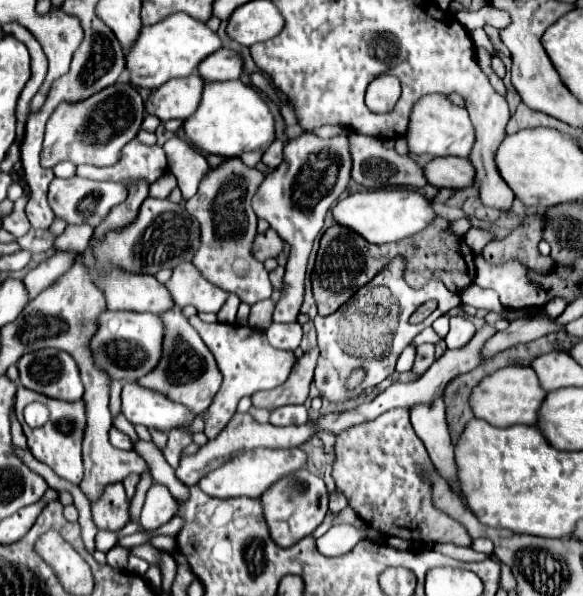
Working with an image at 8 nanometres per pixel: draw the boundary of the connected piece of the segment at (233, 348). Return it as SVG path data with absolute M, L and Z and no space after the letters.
M198 315L190 317L190 323L200 333L202 341L212 351L212 355L216 357L218 369L224 375L222 387L216 393L214 403L206 409L206 429L204 429L204 433L206 433L208 439L214 439L226 427L226 423L234 417L238 401L246 395L256 393L256 391L274 389L274 387L282 385L288 379L296 357L294 357L292 351L274 349L266 341L264 331L258 331L258 329L252 329L252 327L240 327L240 325L228 325L228 323L204 323Z

